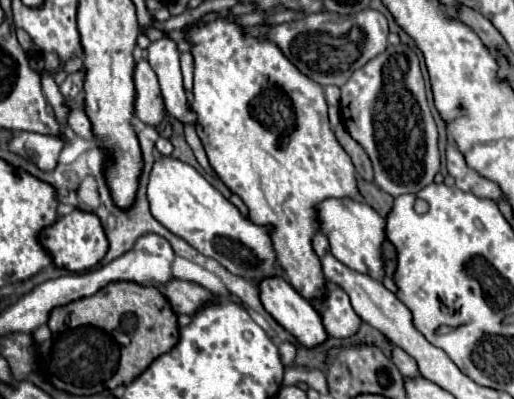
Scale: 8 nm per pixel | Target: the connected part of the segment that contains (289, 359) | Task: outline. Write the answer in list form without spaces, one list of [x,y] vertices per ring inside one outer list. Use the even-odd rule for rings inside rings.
[[[283,342],[279,344],[279,356],[281,356],[281,362],[287,366],[293,366],[295,362],[295,346],[291,342]]]

